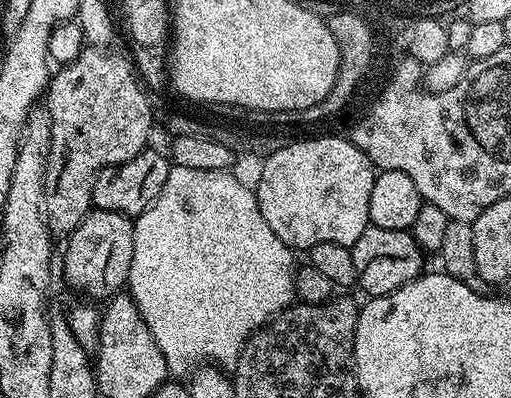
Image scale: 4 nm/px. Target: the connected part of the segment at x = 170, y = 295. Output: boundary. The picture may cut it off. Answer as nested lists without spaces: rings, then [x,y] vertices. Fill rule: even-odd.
[[[173,164],[167,174],[167,182],[163,182],[163,190],[155,198],[155,202],[151,202],[151,206],[147,206],[145,211],[133,220],[135,250],[131,258],[127,292],[132,296],[139,314],[143,314],[143,322],[147,322],[147,330],[151,330],[151,338],[155,338],[170,373],[177,378],[181,378],[184,372],[192,373],[194,369],[206,362],[212,362],[217,366],[236,364],[243,346],[249,342],[250,334],[258,332],[264,324],[268,324],[278,312],[282,312],[295,300],[294,249],[288,248],[279,238],[279,234],[275,234],[275,230],[271,230],[271,226],[267,226],[267,218],[263,218],[263,210],[259,210],[256,191],[251,190],[250,185],[248,188],[239,177],[232,176],[233,174],[229,170],[224,172],[190,170],[187,166]]]

